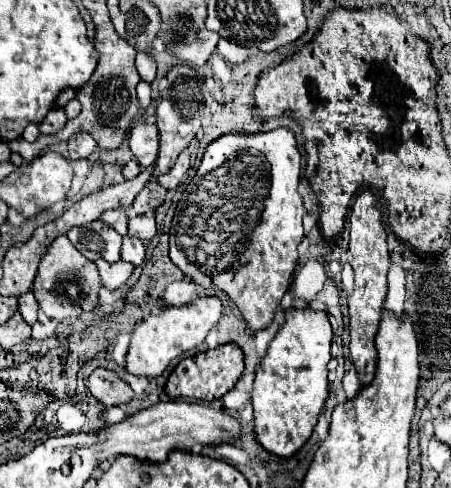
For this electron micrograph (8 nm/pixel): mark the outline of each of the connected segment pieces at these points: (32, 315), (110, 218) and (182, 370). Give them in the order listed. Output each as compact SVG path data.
M24 293L22 297L18 297L18 301L20 301L20 309L18 309L20 315L28 325L34 325L38 319L38 301L34 299L32 293Z
M114 209L112 213L106 211L100 221L106 221L108 225L112 225L120 235L128 235L128 217L124 213L124 209Z
M228 343L220 345L216 349L208 349L204 353L198 353L194 357L188 357L178 363L178 367L172 371L172 375L166 381L166 395L172 399L178 397L190 397L190 399L202 399L202 401L216 401L224 397L230 389L234 389L238 377L244 369L244 353L238 345Z

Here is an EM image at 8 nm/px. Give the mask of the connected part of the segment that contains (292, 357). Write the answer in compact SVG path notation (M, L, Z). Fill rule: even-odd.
M288 309L286 323L272 339L254 379L254 435L260 447L276 457L292 457L312 435L316 417L328 397L328 361L332 327L322 311Z

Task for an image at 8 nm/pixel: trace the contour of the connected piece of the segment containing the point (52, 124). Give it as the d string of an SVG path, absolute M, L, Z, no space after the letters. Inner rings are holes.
M56 107L56 109L52 109L52 111L46 115L46 119L40 123L40 131L46 133L46 135L58 133L58 131L66 125L66 121L68 121L68 117L66 117L64 109L62 109L62 107Z

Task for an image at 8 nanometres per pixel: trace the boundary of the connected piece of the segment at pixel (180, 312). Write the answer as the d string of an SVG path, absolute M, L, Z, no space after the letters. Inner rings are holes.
M200 297L196 303L182 307L166 307L162 309L160 315L150 315L132 333L130 349L126 355L126 371L136 377L162 375L174 359L198 347L220 317L222 317L222 301L218 297Z

